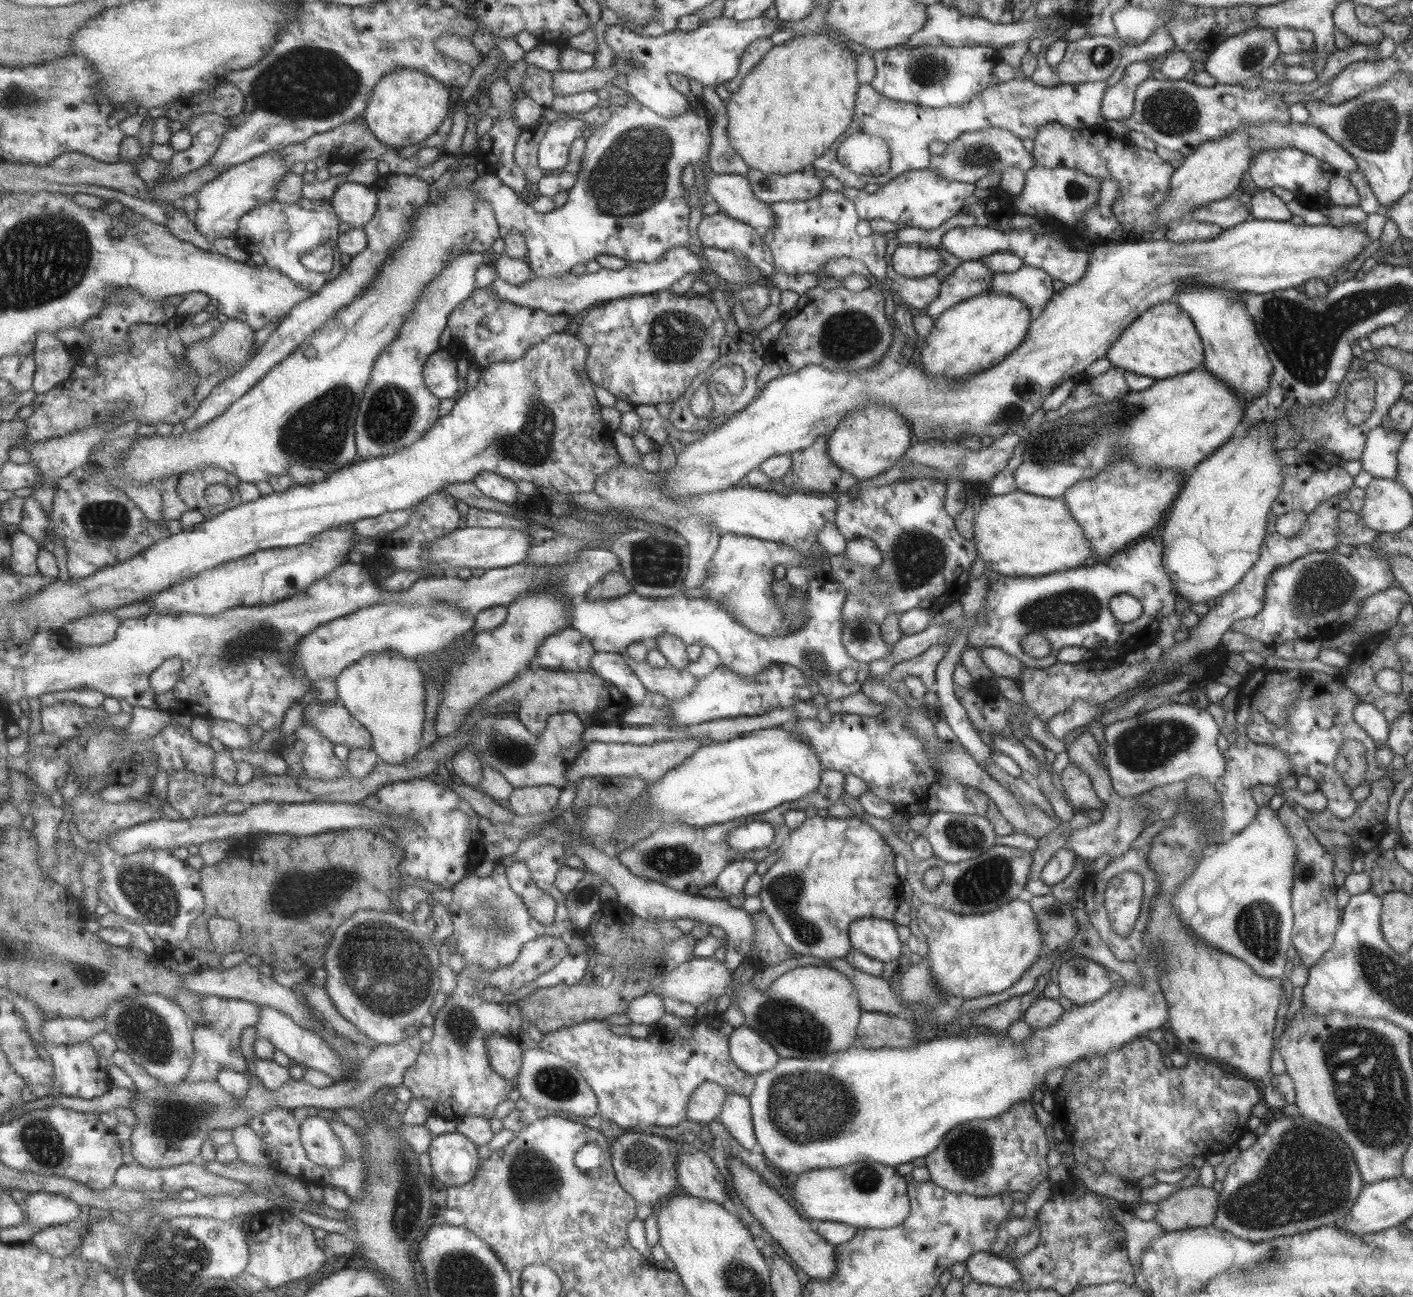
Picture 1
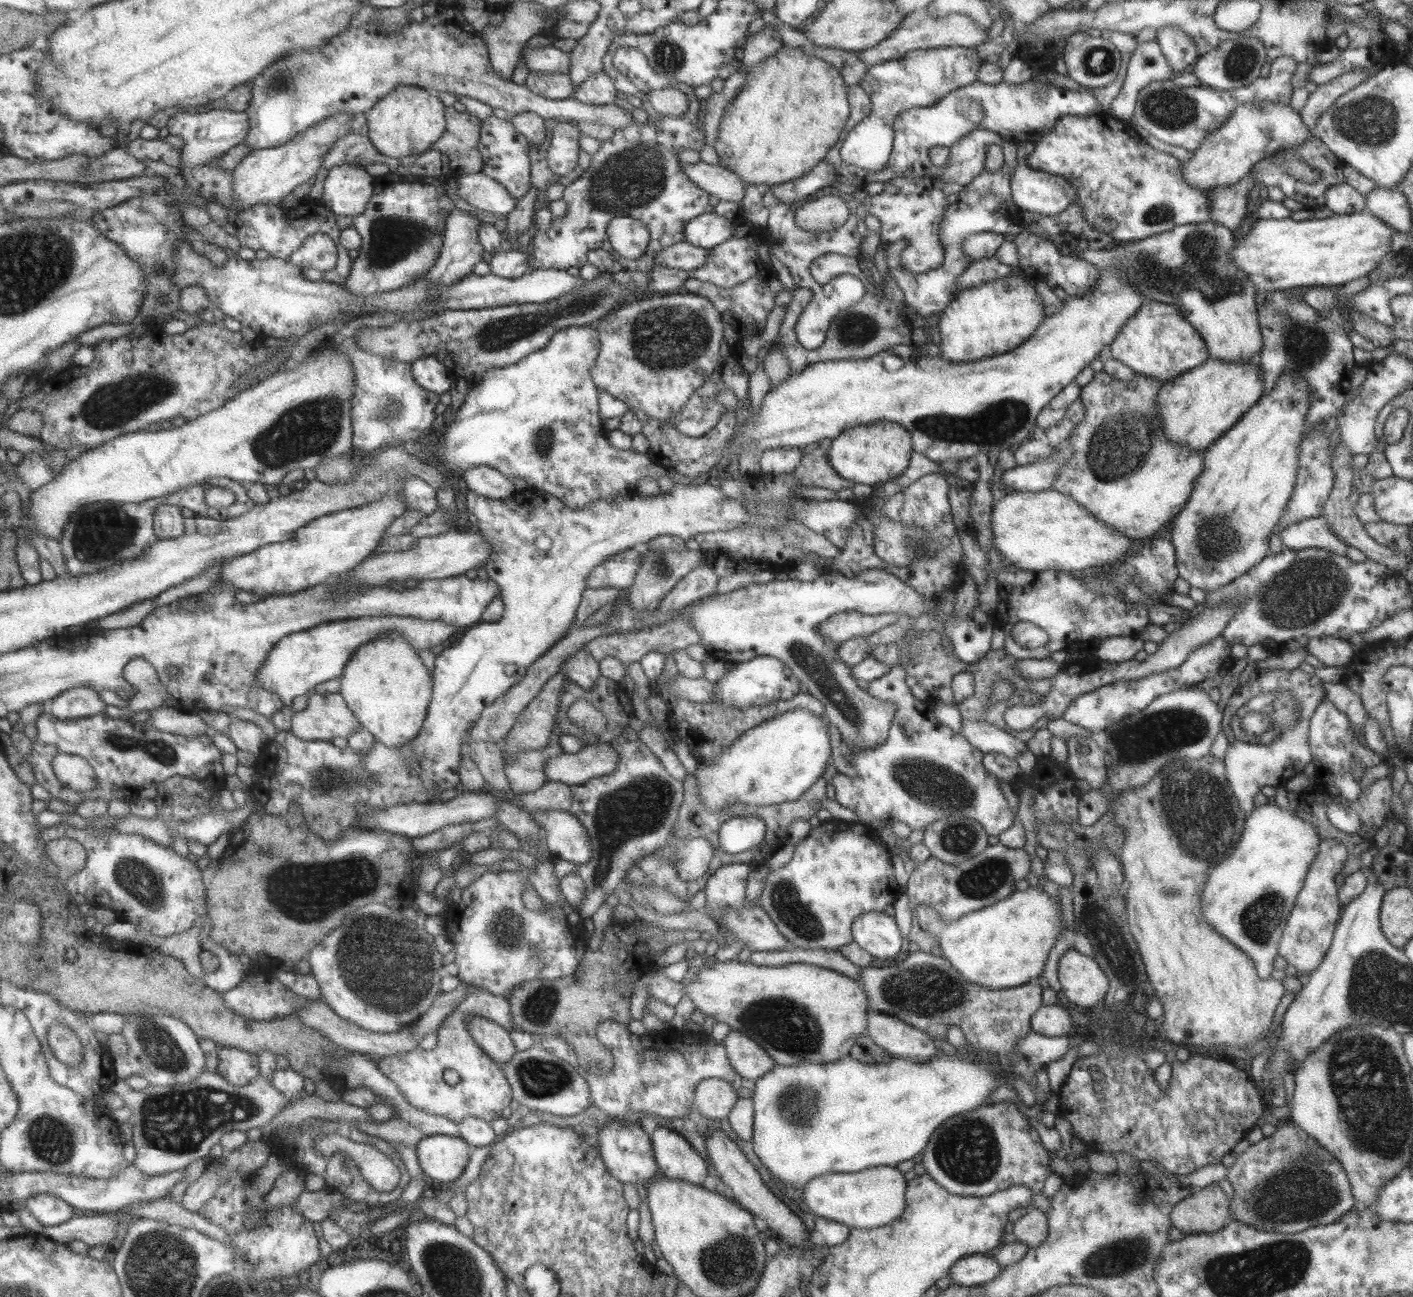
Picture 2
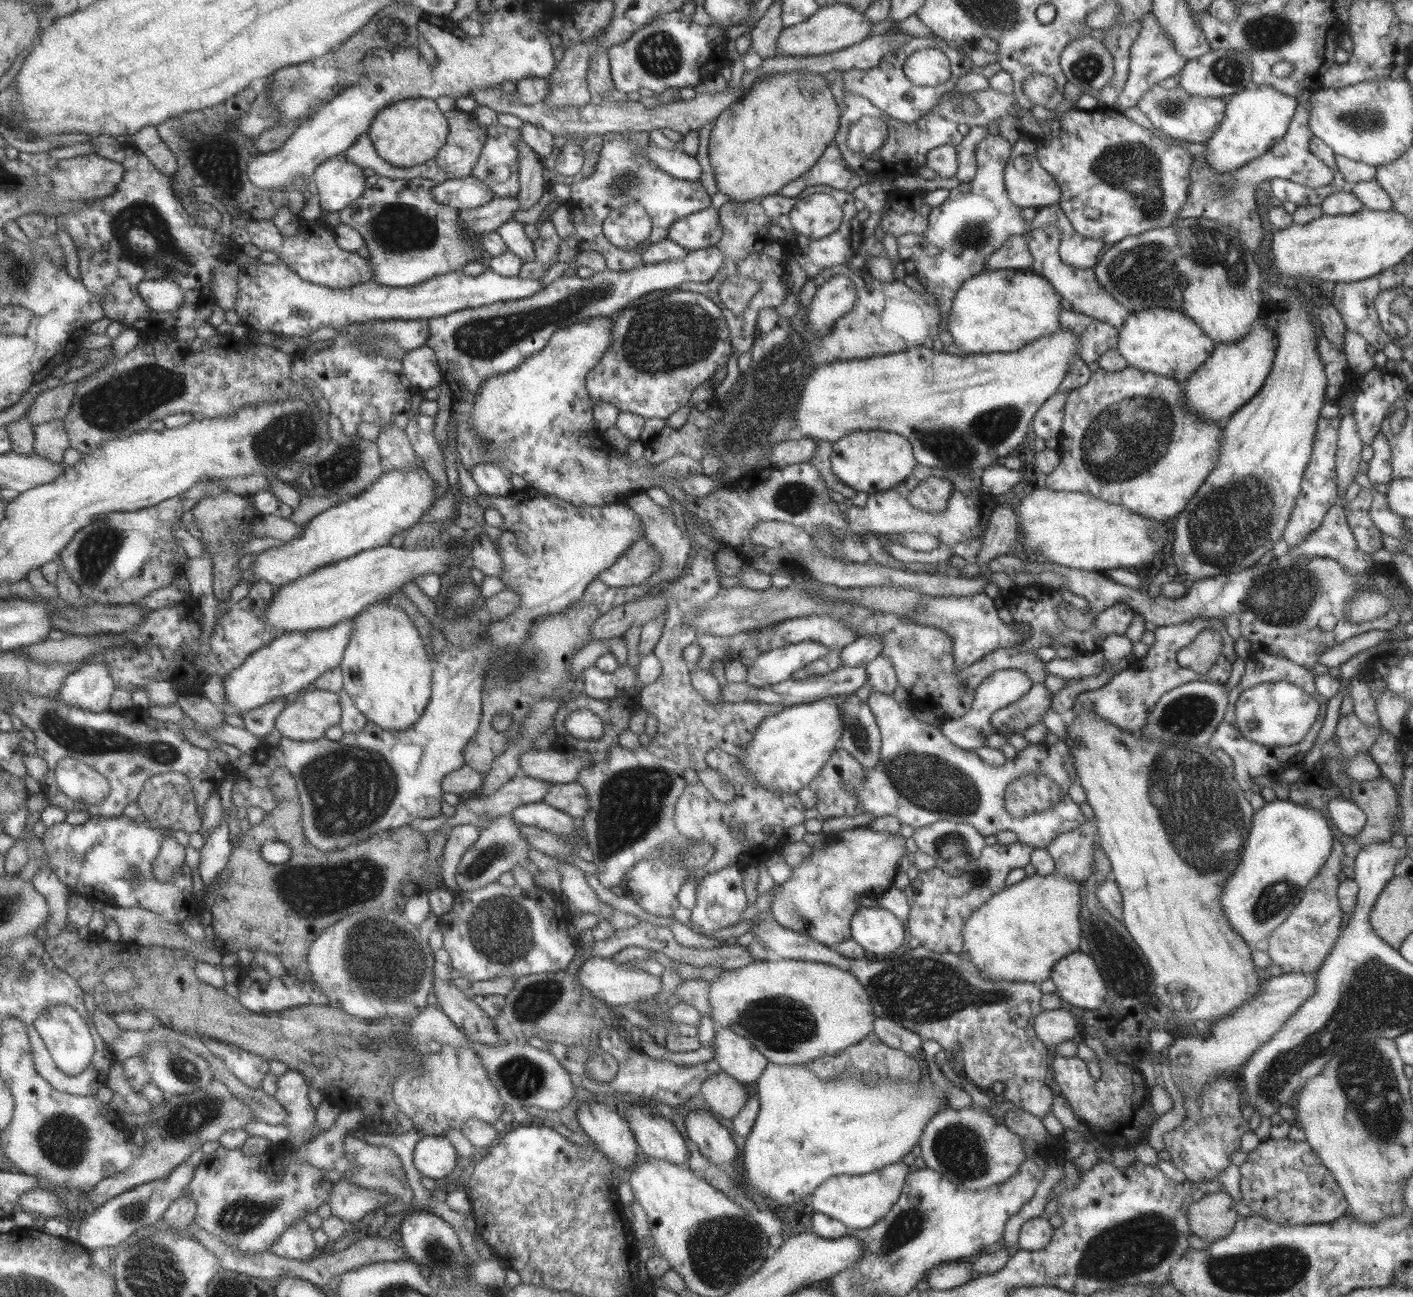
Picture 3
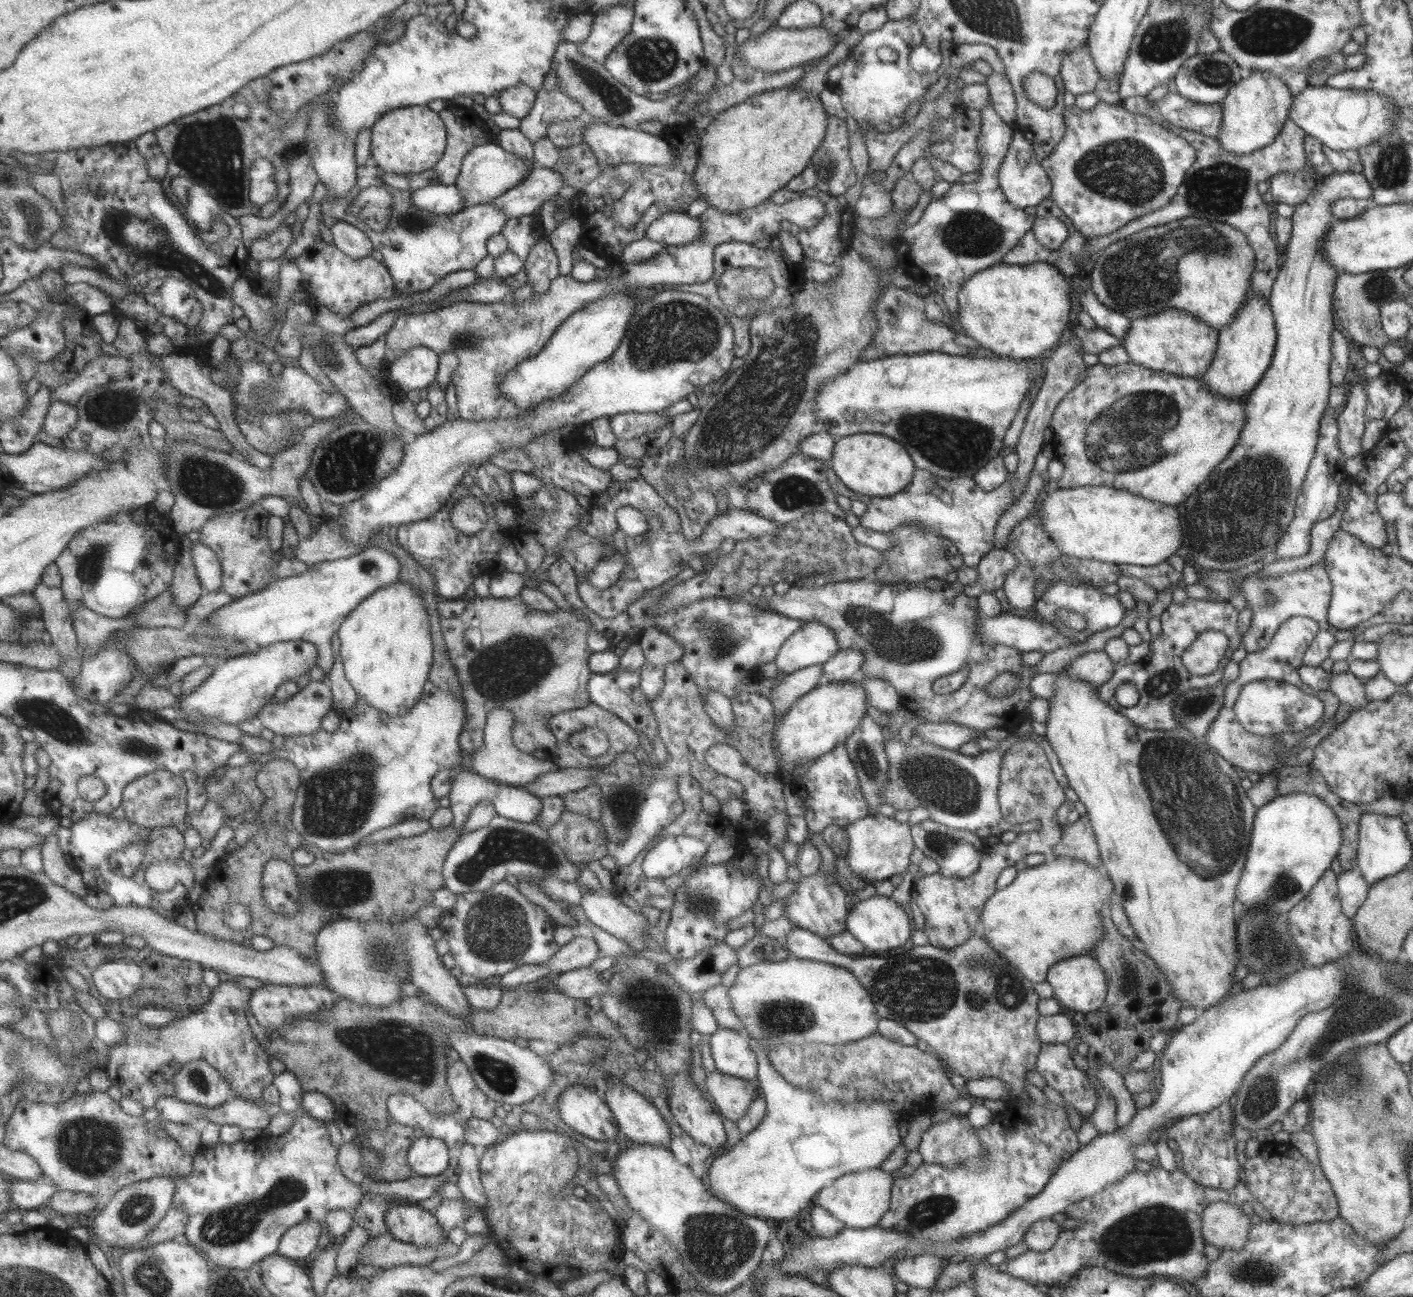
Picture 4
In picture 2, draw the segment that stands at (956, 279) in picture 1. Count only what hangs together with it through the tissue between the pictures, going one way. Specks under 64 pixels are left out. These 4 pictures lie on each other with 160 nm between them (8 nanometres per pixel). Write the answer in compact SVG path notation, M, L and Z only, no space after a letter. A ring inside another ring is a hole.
M994 256L972 261L957 277L956 288L954 288L952 296L955 296L962 288L969 288L970 286L978 285L988 280L1003 278L1012 269L1011 266L999 262Z

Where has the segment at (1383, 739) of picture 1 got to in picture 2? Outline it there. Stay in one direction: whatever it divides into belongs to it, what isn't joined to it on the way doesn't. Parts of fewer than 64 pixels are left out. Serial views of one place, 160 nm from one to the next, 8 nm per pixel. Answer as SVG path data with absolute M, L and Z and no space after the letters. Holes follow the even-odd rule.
M1339 681L1322 682L1322 687L1326 699L1348 718L1351 725L1362 729L1369 716L1364 711L1359 696Z

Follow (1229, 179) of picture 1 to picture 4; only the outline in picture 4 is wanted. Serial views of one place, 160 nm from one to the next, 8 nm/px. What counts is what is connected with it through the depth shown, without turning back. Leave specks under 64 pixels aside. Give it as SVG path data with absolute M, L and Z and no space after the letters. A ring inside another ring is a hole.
M1265 71L1244 73L1241 80L1229 88L1220 103L1222 120L1217 136L1219 146L1231 154L1247 155L1271 144L1288 120L1292 100L1293 94L1278 76Z

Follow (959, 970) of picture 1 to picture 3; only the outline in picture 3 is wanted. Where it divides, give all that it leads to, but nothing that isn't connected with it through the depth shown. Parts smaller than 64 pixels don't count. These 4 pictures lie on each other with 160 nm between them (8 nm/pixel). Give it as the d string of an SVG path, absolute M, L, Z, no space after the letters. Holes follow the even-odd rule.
M1054 871L1043 876L1035 873L1006 886L965 921L961 953L986 979L1043 982L1060 958L1079 949L1083 939L1078 919L1083 885Z

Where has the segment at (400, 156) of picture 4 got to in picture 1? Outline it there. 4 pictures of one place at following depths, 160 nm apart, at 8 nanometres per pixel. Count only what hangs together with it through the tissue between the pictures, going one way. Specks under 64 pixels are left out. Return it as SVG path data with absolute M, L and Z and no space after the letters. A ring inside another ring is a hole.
M404 68L384 76L374 90L366 122L379 141L393 149L420 144L434 136L449 116L449 88L422 70Z

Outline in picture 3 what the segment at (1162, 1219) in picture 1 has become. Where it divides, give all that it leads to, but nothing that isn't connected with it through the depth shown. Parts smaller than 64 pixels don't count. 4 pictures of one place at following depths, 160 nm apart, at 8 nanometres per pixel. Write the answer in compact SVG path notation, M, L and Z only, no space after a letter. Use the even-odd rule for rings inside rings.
M1218 1190L1191 1204L1185 1218L1192 1234L1210 1244L1232 1232L1240 1216L1235 1211L1234 1200L1225 1190Z

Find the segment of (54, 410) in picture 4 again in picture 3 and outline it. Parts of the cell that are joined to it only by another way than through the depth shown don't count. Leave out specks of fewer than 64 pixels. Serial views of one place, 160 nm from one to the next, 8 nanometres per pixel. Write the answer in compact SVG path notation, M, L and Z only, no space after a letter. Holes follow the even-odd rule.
M66 420L43 421L35 425L34 429L36 434L35 453L45 457L47 460L60 464L65 470L67 468L65 464L65 452L67 452L67 448L72 447Z

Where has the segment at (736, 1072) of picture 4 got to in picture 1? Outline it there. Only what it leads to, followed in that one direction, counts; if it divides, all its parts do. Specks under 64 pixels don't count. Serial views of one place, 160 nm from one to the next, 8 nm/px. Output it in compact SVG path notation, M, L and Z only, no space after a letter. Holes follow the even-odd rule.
M744 1024L728 1036L728 1053L737 1069L753 1077L773 1068L780 1059L762 1036Z

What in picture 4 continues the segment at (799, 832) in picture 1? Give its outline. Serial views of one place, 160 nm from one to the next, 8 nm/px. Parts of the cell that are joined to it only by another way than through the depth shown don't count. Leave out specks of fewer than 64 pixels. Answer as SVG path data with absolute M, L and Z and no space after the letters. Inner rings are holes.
M867 815L854 820L844 829L848 835L848 853L845 858L849 870L859 875L866 884L874 880L885 880L895 874L903 874L909 867L909 854L914 844L910 837L910 826L897 822L893 817L883 815ZM815 874L801 877L797 883L797 888L783 899L785 902L783 917L788 918L795 927L804 928L825 938L846 930L848 915L845 907L846 893L835 883L835 880Z

